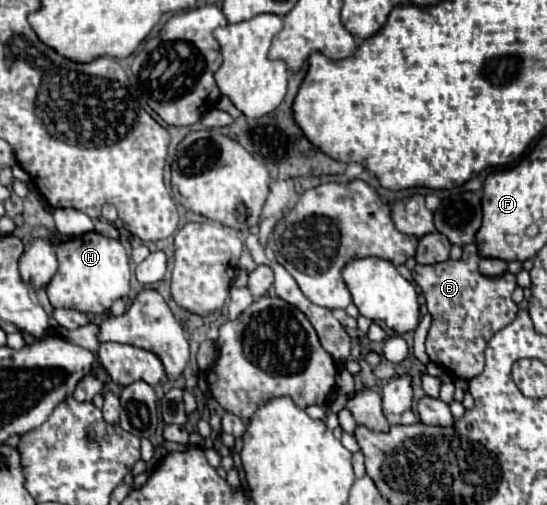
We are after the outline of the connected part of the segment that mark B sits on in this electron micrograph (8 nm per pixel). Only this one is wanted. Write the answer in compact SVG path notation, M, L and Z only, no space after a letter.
M470 243L464 247L464 255L458 261L448 259L434 265L416 265L412 269L412 277L424 289L426 307L432 315L432 325L426 337L426 353L436 365L440 365L448 375L452 375L452 379L460 379L460 377L472 379L480 375L480 371L484 369L484 349L488 341L496 331L506 327L516 317L518 311L518 305L512 301L512 291L516 289L516 277L510 271L498 277L482 275L478 271L478 261L480 261L478 247L476 243Z

